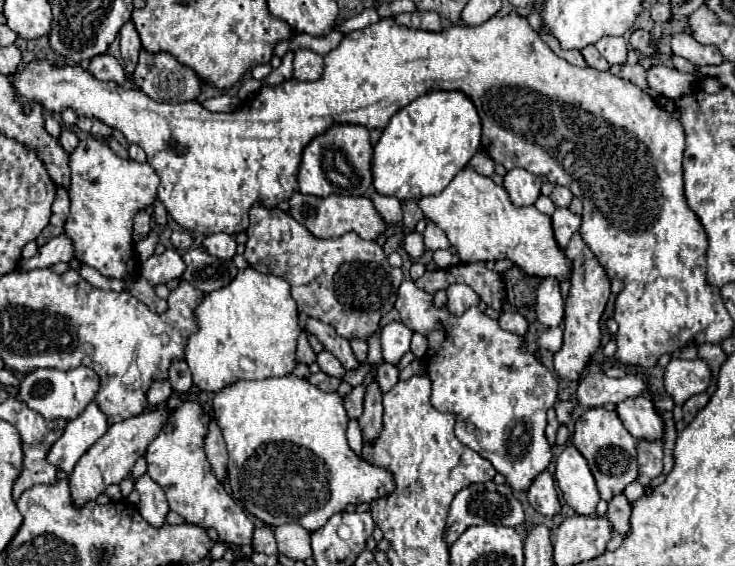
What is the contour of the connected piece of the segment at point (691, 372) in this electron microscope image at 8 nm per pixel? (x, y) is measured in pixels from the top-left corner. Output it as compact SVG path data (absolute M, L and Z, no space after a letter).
M674 358L666 366L664 386L668 396L676 404L684 404L690 396L706 392L710 382L712 382L712 372L702 358L696 358L696 360Z

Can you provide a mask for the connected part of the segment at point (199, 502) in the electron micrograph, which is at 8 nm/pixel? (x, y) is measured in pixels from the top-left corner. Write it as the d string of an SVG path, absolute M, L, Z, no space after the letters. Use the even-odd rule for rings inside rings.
M182 402L170 412L158 436L146 450L148 476L164 490L170 510L178 512L188 524L216 528L220 540L232 544L250 544L254 524L248 520L240 502L236 502L212 472L204 454L204 436L208 432L208 414L198 402Z

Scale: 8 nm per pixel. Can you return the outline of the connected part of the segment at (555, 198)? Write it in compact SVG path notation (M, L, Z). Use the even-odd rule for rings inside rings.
M556 186L556 188L554 188L554 192L550 194L550 200L554 202L554 206L556 206L556 208L568 206L568 204L570 204L570 200L572 200L572 192L570 192L568 188L564 188L564 186Z

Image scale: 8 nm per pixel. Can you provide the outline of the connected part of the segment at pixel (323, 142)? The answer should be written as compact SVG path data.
M334 124L324 134L318 134L302 152L298 170L298 188L312 196L364 196L372 186L372 142L368 128L360 124Z

